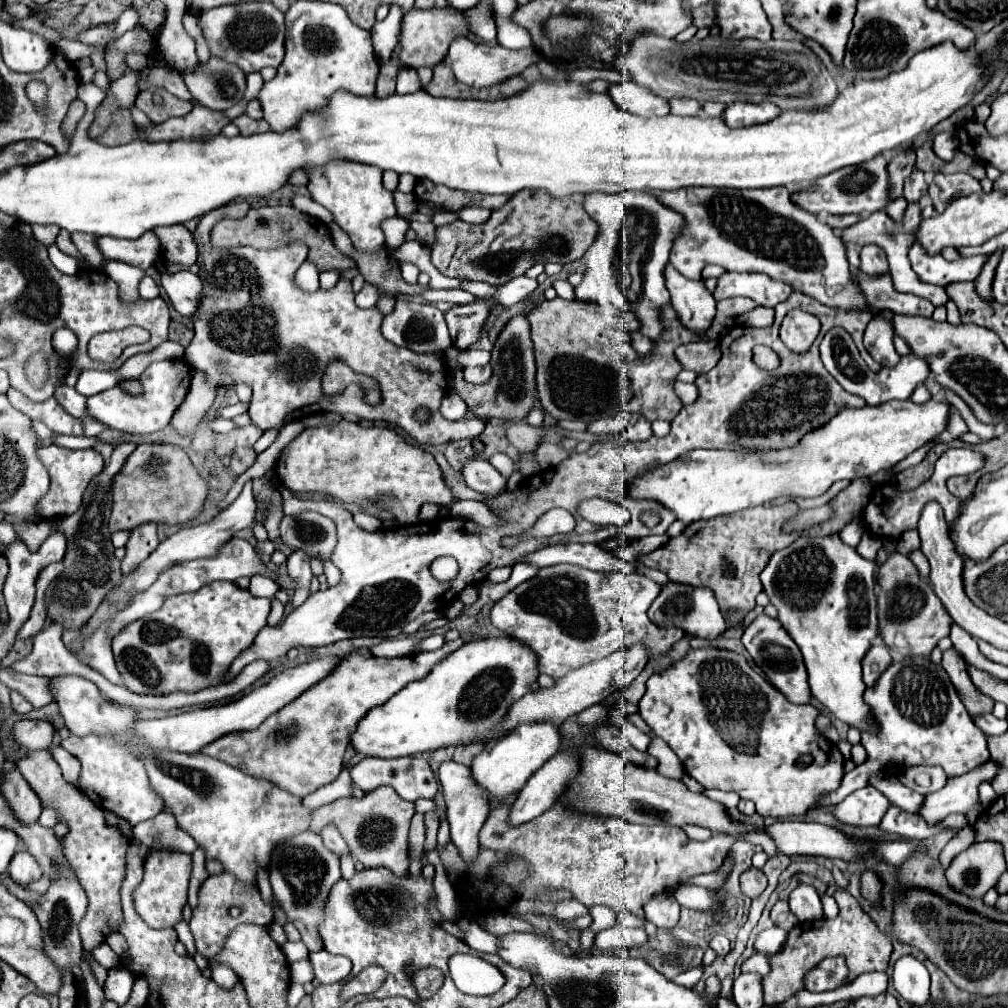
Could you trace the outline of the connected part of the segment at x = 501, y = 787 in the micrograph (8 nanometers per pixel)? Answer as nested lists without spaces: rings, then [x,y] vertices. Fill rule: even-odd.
[[[541,721],[541,725],[521,725],[521,729],[513,729],[513,733],[507,733],[505,737],[499,737],[497,741],[491,739],[483,753],[479,753],[473,759],[471,771],[473,779],[489,791],[489,797],[503,799],[509,793],[519,791],[527,779],[545,763],[549,761],[561,747],[561,727],[549,725],[547,721]]]

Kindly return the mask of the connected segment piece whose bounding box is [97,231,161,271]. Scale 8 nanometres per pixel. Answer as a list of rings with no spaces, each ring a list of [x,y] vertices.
[[[153,231],[141,235],[135,241],[127,241],[127,239],[113,239],[113,237],[99,237],[97,239],[101,253],[105,255],[105,259],[117,259],[117,261],[125,261],[129,265],[141,267],[143,271],[155,263],[155,259],[159,257],[159,241],[157,235]]]

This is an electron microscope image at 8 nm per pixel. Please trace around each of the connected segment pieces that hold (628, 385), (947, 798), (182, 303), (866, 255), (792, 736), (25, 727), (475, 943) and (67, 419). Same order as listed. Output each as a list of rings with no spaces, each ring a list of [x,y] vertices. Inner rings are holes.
[[[555,297],[553,301],[543,301],[535,311],[527,315],[527,319],[531,319],[531,339],[537,359],[539,401],[545,413],[551,413],[551,417],[557,421],[579,419],[591,423],[599,417],[611,417],[619,411],[641,413],[647,421],[673,421],[673,417],[681,411],[681,401],[673,391],[673,383],[683,369],[675,359],[673,349],[681,343],[723,337],[735,325],[735,317],[751,311],[753,307],[755,303],[745,297],[719,301],[713,325],[703,335],[697,335],[691,329],[685,329],[677,321],[675,309],[667,305],[663,319],[669,331],[665,337],[655,341],[657,353],[653,357],[641,359],[633,351],[631,339],[625,333],[625,329],[637,331],[637,317],[633,313],[623,313],[611,305],[603,307],[577,299],[565,301]]]
[[[989,763],[979,769],[971,769],[961,777],[949,779],[941,791],[925,795],[925,801],[921,803],[917,815],[927,825],[939,825],[951,813],[967,813],[969,825],[973,825],[981,815],[981,811],[977,809],[977,785],[981,785],[983,781],[993,781],[997,769],[997,763]]]
[[[181,271],[175,275],[161,275],[161,279],[173,309],[185,317],[191,317],[201,301],[201,279],[189,271]]]
[[[865,245],[861,249],[861,271],[865,273],[887,273],[889,263],[885,251],[877,245]]]
[[[719,647],[691,649],[669,669],[653,673],[647,679],[647,691],[639,701],[639,715],[653,733],[667,741],[677,753],[687,775],[697,779],[705,789],[733,791],[741,799],[753,801],[761,817],[769,815],[777,819],[807,813],[823,791],[833,791],[841,785],[843,755],[831,741],[817,735],[817,713],[819,711],[813,705],[791,705],[779,689],[749,667],[743,655]],[[801,755],[813,757],[813,763],[807,769],[799,769],[795,765]]]
[[[21,719],[21,721],[13,723],[9,733],[13,733],[13,739],[23,749],[49,749],[55,727],[53,727],[53,723],[49,723],[45,719],[41,719],[41,721]]]
[[[459,919],[457,925],[463,929],[465,937],[463,941],[471,947],[471,949],[477,949],[477,951],[483,951],[485,953],[496,954],[499,948],[498,938],[481,929],[473,919]]]
[[[9,387],[7,397],[11,401],[13,407],[21,409],[25,415],[29,415],[31,419],[43,421],[51,431],[59,433],[59,435],[83,435],[83,425],[81,421],[77,421],[75,417],[71,417],[59,403],[55,397],[43,401],[43,403],[35,403],[29,401],[21,391]]]

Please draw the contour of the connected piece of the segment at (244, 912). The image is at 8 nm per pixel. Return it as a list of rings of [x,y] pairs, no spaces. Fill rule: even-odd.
[[[221,873],[221,875],[213,875],[207,877],[207,881],[201,885],[199,889],[199,901],[197,907],[193,909],[193,917],[189,921],[191,931],[195,935],[195,945],[197,951],[203,957],[213,957],[221,951],[221,947],[225,945],[225,939],[229,937],[229,933],[235,929],[235,925],[239,923],[257,923],[257,925],[269,925],[273,921],[273,907],[277,905],[277,901],[267,903],[261,899],[261,893],[257,889],[257,885],[243,885],[241,881],[237,881],[237,877],[231,877],[229,873]],[[231,907],[239,907],[241,915],[237,919],[229,917],[229,909]]]

